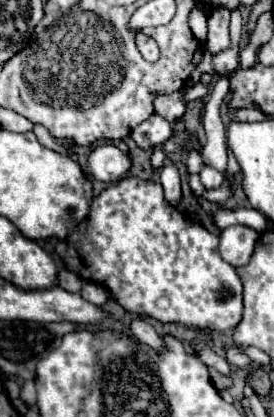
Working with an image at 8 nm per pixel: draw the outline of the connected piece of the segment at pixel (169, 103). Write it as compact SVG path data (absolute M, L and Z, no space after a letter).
M175 91L171 95L159 95L155 99L155 113L159 113L161 117L169 119L171 123L179 117L183 117L185 113L185 103L179 99L181 91Z

